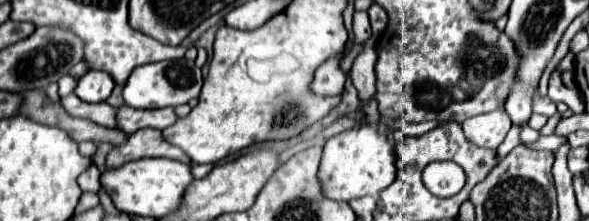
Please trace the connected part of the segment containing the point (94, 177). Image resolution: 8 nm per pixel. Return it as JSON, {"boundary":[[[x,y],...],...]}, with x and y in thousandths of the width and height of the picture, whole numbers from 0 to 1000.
{"boundary":[[[156,742],[156,760],[149,760],[149,778],[143,778],[136,796],[132,833],[143,869],[166,869],[170,860],[170,778],[166,778],[166,760]]]}

